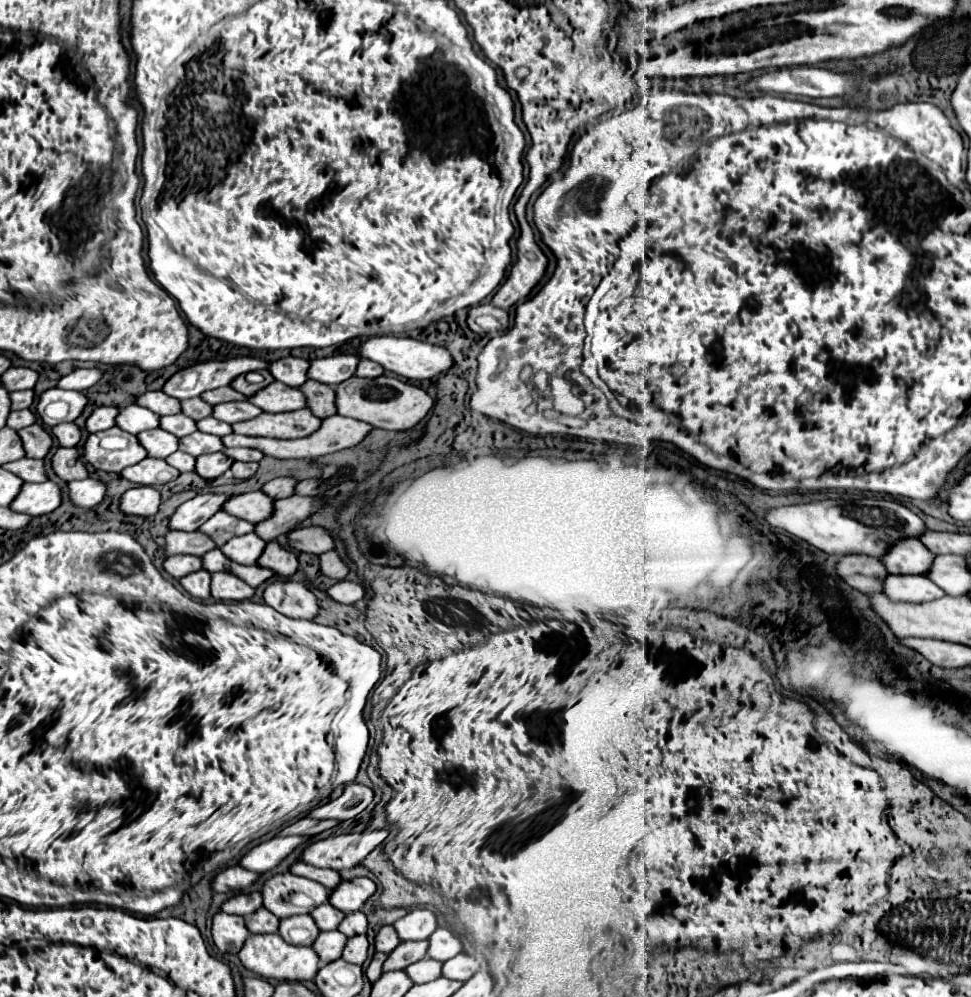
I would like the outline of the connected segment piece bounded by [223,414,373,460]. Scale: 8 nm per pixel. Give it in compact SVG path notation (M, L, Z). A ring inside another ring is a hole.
M331 416L327 420L323 420L319 432L311 434L311 436L305 436L305 438L297 438L297 440L275 440L275 438L253 438L253 436L241 436L241 434L229 434L223 438L223 444L227 448L239 448L239 446L245 446L245 448L257 448L261 450L263 454L267 456L275 456L275 458L319 458L319 456L327 456L327 454L333 454L333 452L339 452L339 450L345 450L345 448L353 448L357 444L361 444L367 434L373 430L371 424L367 422L361 422L361 420L355 420L355 418L345 418L345 416Z

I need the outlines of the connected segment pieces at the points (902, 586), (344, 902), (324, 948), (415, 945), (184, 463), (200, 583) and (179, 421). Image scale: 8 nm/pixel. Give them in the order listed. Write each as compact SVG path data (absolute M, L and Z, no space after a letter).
M889 576L885 582L885 594L895 602L921 604L939 600L945 592L927 576Z
M357 878L353 882L343 882L339 888L333 890L329 904L339 908L341 912L357 912L363 904L377 892L377 884L369 878Z
M339 930L319 934L319 940L313 944L313 948L315 948L315 952L319 952L319 958L323 960L323 964L331 964L333 960L339 960L343 956L345 946L347 946L347 936Z
M403 942L395 952L389 954L387 962L383 964L383 970L405 970L409 964L415 964L423 958L427 958L429 942Z
M173 452L167 458L167 462L173 468L177 468L179 472L191 472L191 470L195 470L195 458L191 454L185 454L185 452Z
M197 570L197 572L191 572L187 576L183 576L181 580L181 586L193 596L193 598L201 598L201 600L209 600L211 598L211 576L205 572L205 570Z
M175 414L175 416L165 416L161 418L161 428L183 438L189 436L193 432L197 432L197 422L185 414Z

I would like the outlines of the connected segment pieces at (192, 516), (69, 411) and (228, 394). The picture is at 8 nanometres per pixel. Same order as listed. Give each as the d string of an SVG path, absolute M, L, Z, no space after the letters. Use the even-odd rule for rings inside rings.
M201 494L177 508L177 512L171 516L169 528L171 530L197 530L203 526L215 512L223 508L227 500L231 500L231 494Z
M51 388L51 390L47 390L47 392L43 392L43 394L39 396L37 410L39 410L39 414L41 414L41 418L45 420L47 426L55 426L55 424L59 424L59 422L75 422L75 420L83 414L83 410L85 410L87 404L89 404L89 398L87 398L83 392L63 390L63 388ZM53 402L65 404L65 406L63 406L65 412L61 412L61 420L53 420L53 418L47 416L47 412L45 412L47 406L53 404Z
M227 386L227 388L219 388L219 390L215 390L215 392L205 392L203 396L201 396L207 404L223 404L223 402L233 402L233 400L239 400L239 402L245 402L245 400L249 400L245 394L239 394L237 390L233 390L231 386Z

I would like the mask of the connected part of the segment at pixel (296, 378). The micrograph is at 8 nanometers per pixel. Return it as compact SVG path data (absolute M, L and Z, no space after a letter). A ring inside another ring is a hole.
M287 356L287 358L281 358L277 362L271 362L269 372L275 376L275 380L279 380L291 388L299 388L309 380L309 376L307 376L309 362L303 358Z

